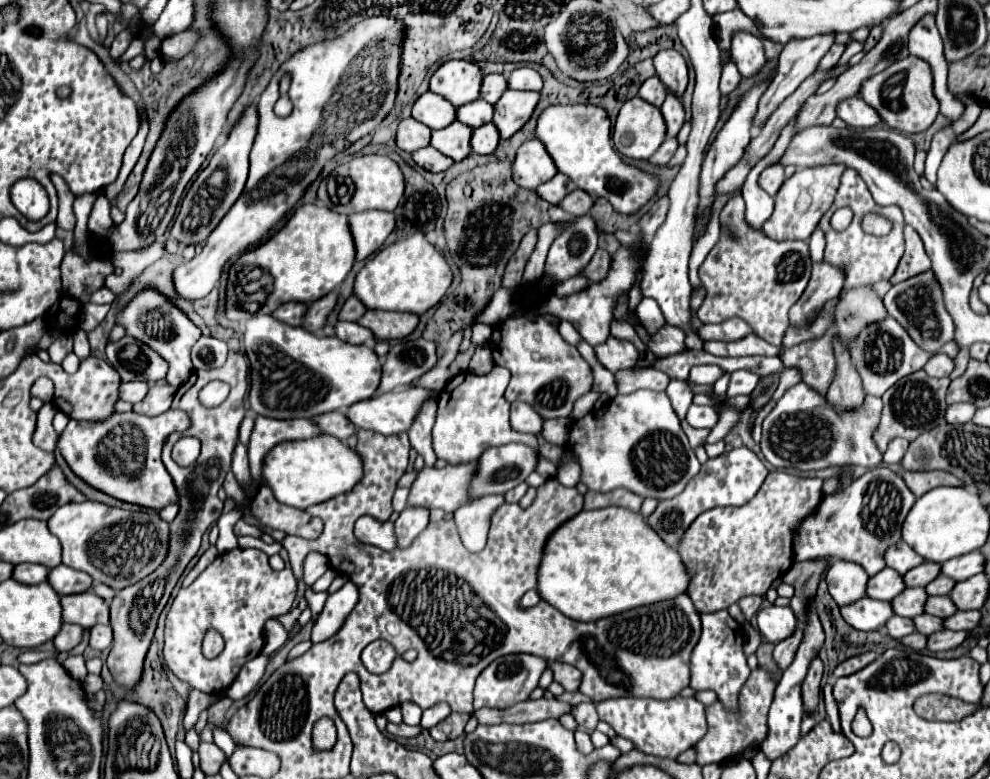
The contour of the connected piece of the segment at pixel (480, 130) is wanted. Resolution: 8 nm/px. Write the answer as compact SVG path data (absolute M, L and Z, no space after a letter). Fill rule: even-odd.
M485 123L485 125L477 127L477 129L473 129L471 149L475 153L481 153L481 155L493 153L497 143L499 143L499 135L497 135L497 129L493 127L493 123Z

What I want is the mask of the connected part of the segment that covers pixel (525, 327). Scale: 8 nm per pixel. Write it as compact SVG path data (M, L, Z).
M511 317L495 327L487 345L491 347L495 365L507 367L511 373L505 399L521 399L533 405L543 419L569 417L573 403L593 387L593 371L589 363L579 355L577 347L563 341L557 327L545 317L537 317L535 321Z

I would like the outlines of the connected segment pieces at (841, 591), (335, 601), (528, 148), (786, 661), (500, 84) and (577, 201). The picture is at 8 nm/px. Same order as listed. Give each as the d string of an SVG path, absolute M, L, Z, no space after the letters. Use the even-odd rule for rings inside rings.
M835 559L833 565L827 571L827 585L829 593L835 599L837 605L849 605L861 597L865 597L865 585L869 575L861 565L855 565L851 561Z
M347 581L337 593L329 595L329 599L323 607L323 613L317 617L317 621L313 625L311 641L321 643L325 639L329 639L331 635L335 635L341 629L341 625L345 623L347 615L357 605L357 597L359 597L357 587L351 581Z
M525 141L517 149L517 157L513 163L513 181L523 189L537 189L539 185L555 177L557 167L551 161L553 159L549 157L541 141Z
M797 625L797 629L793 631L791 637L787 637L787 639L783 639L783 641L779 641L775 645L775 653L773 655L775 655L775 661L777 661L779 669L787 669L791 665L801 641L803 641L803 629L801 629L801 625Z
M485 75L483 83L481 83L481 99L485 99L487 103L497 103L501 93L507 89L505 85L505 77L503 75Z
M575 189L573 193L569 193L569 195L559 203L559 207L561 207L563 211L567 211L567 213L571 213L571 215L575 215L575 217L589 213L591 205L593 205L593 197L591 197L589 193L585 193L585 191L581 191L581 189Z

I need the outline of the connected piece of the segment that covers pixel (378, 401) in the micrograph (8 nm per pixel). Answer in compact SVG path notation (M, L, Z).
M401 387L385 395L357 401L345 411L345 415L353 425L361 429L393 435L409 431L409 423L413 423L413 419L417 417L423 399L431 395L437 393L419 387Z

